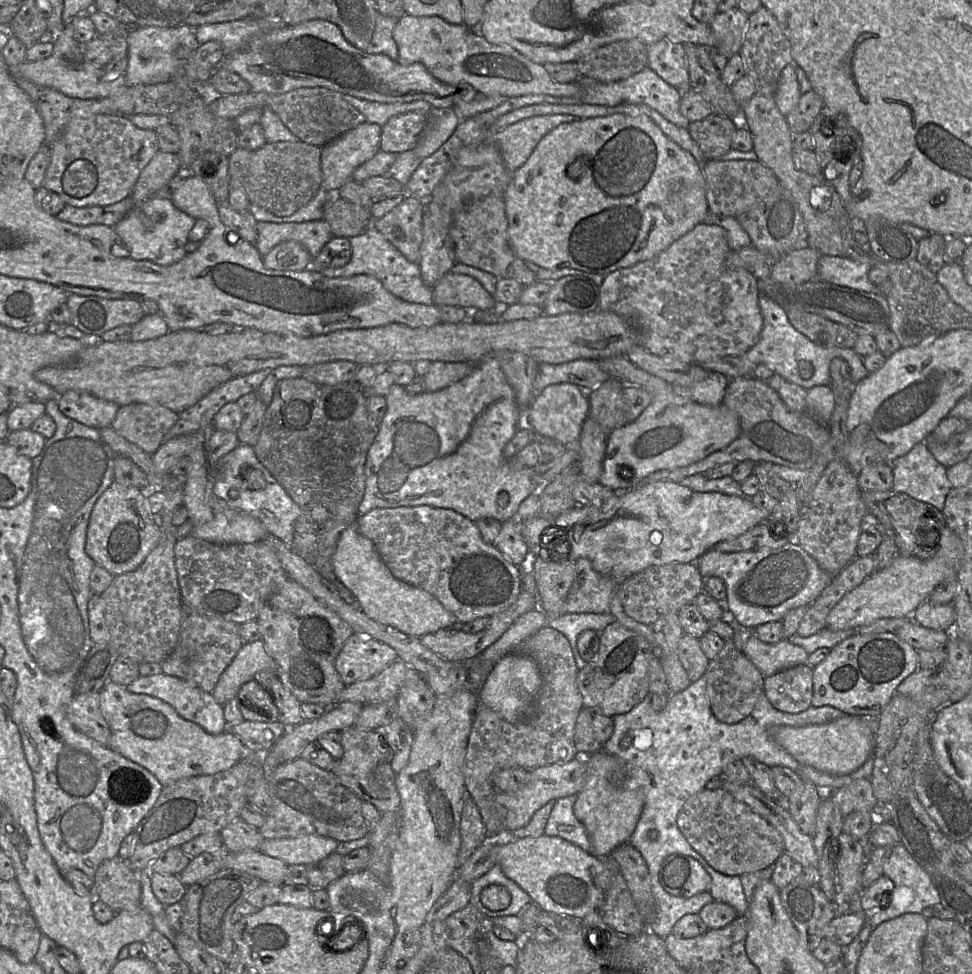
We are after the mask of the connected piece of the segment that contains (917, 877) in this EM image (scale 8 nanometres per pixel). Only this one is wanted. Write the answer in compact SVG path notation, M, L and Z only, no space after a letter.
M899 843L892 847L892 853L884 865L884 875L893 882L894 888L885 907L866 913L867 922L872 931L881 923L899 917L906 913L921 913L930 906L940 903L939 893L930 876L915 861L906 848Z

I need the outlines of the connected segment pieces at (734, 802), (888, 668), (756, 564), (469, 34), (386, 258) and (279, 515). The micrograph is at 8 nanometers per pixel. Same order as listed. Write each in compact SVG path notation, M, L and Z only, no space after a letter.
M702 789L690 797L677 817L677 826L690 846L720 873L740 876L775 865L786 852L777 829L748 805L723 789Z
M895 633L850 637L813 668L812 707L831 706L851 716L880 716L899 684L919 669L918 651Z
M791 542L777 548L763 547L733 553L712 548L701 555L695 565L702 577L723 579L727 605L737 621L747 629L768 622L782 622L789 611L810 605L834 579L799 544Z
M406 14L397 22L393 39L399 51L397 62L401 65L421 63L437 80L448 85L470 84L481 96L546 94L572 97L579 87L576 82L554 81L543 64L531 61L513 48L489 43L478 31L463 23L450 24L440 17Z
M373 225L363 233L349 239L352 248L350 261L344 266L321 271L323 275L327 277L371 275L380 280L390 293L404 301L422 305L434 304L433 291L424 284L419 265L407 260Z
M261 462L260 465L264 469L262 474L266 480L264 489L250 490L247 480L241 478L240 486L237 486L236 490L231 490L229 494L229 485L224 481L224 478L219 477L217 472L214 477L212 493L215 497L224 500L230 508L258 519L265 525L270 534L280 538L287 545L291 545L294 537L294 523L300 516L301 509L277 482L270 471Z

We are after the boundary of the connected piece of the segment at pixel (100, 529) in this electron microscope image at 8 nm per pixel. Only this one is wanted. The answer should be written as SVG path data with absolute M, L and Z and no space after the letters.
M113 482L96 501L89 518L85 552L114 576L136 570L156 547L161 532L146 511L146 493Z

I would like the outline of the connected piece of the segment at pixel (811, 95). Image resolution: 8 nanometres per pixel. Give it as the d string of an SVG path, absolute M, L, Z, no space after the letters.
M812 89L800 96L798 105L785 117L793 134L810 131L810 127L824 107L823 99Z

